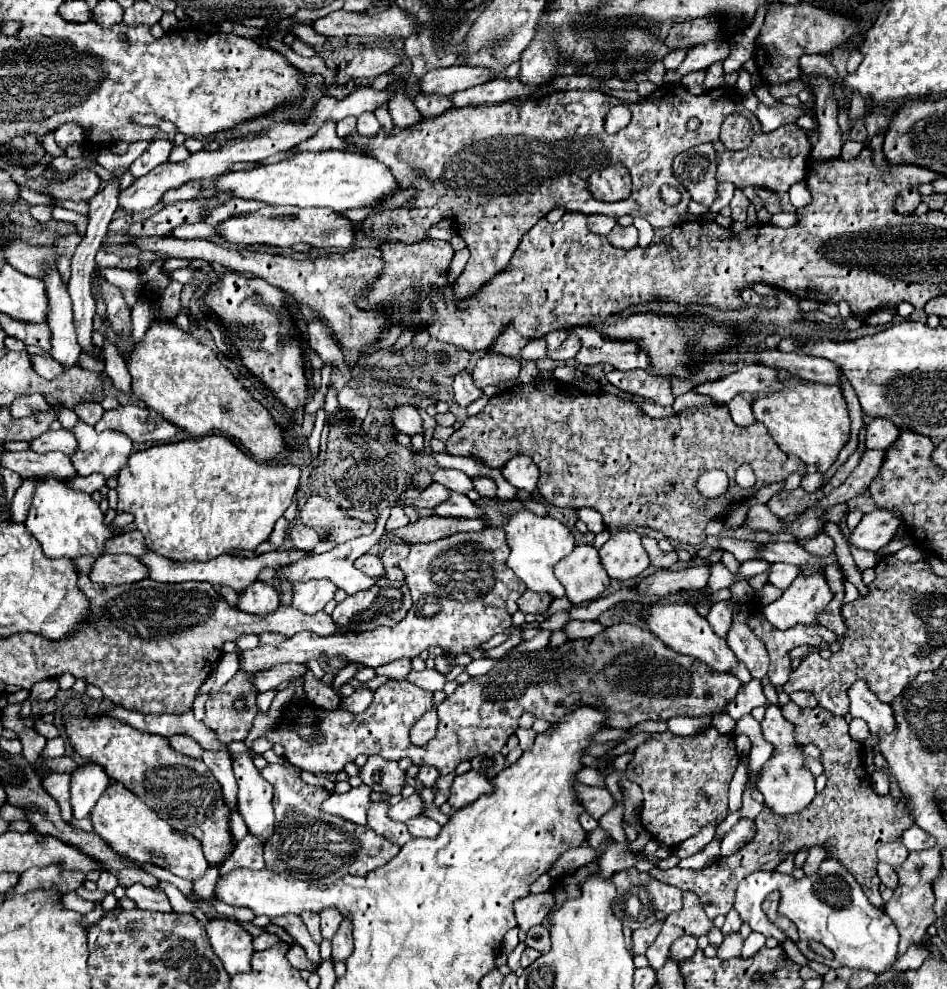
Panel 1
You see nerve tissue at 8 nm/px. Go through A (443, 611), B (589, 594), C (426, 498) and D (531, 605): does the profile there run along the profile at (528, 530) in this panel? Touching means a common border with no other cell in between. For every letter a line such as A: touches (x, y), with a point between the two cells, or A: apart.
A: touches (508, 556)
B: touches (556, 576)
C: apart
D: touches (541, 592)

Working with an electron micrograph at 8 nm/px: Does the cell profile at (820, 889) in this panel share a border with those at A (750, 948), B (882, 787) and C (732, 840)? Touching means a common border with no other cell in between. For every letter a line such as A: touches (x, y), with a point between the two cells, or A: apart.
A: touches (760, 933)
B: apart
C: apart

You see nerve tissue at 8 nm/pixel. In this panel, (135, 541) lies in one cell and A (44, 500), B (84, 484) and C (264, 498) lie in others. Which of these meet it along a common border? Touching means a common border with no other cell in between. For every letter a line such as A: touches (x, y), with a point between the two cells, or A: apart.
A: touches (105, 544)
B: apart
C: touches (143, 538)

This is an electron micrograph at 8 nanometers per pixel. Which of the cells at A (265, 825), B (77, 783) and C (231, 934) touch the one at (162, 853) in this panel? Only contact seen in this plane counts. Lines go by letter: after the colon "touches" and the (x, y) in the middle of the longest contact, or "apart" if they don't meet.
A: apart
B: touches (97, 799)
C: apart

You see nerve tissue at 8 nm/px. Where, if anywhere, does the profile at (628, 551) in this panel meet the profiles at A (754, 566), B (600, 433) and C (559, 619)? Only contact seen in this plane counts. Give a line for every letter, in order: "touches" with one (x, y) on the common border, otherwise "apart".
A: apart
B: touches (623, 529)
C: apart

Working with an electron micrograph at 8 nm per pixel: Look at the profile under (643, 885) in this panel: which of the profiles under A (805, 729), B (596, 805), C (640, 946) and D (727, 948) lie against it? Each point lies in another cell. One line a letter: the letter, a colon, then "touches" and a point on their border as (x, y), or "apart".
A: touches (664, 882)
B: apart
C: touches (649, 925)
D: apart

